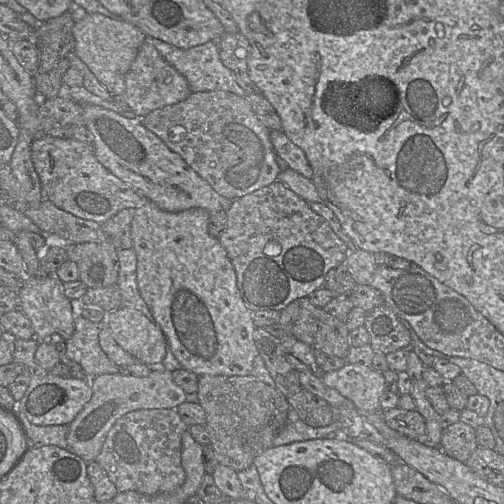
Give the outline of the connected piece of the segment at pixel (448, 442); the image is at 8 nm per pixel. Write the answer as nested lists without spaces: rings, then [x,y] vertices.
[[[458,421],[443,430],[440,449],[448,456],[465,463],[478,447],[475,429]]]

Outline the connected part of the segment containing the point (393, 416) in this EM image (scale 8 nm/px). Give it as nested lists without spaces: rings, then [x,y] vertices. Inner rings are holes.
[[[398,407],[382,411],[387,426],[400,435],[423,441],[425,438],[425,419],[417,410],[404,410]]]

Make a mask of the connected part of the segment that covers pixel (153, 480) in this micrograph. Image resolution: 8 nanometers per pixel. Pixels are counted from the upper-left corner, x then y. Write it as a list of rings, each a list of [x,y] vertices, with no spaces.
[[[141,409],[129,412],[112,426],[96,461],[107,472],[118,492],[136,491],[147,496],[155,496],[175,491],[186,477],[181,464],[181,451],[182,435],[188,429],[176,409]]]

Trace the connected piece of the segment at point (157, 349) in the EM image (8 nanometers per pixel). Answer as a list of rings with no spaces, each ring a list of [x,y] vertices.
[[[129,307],[111,311],[108,326],[118,345],[140,362],[152,370],[162,364],[166,355],[166,337],[141,311]]]

